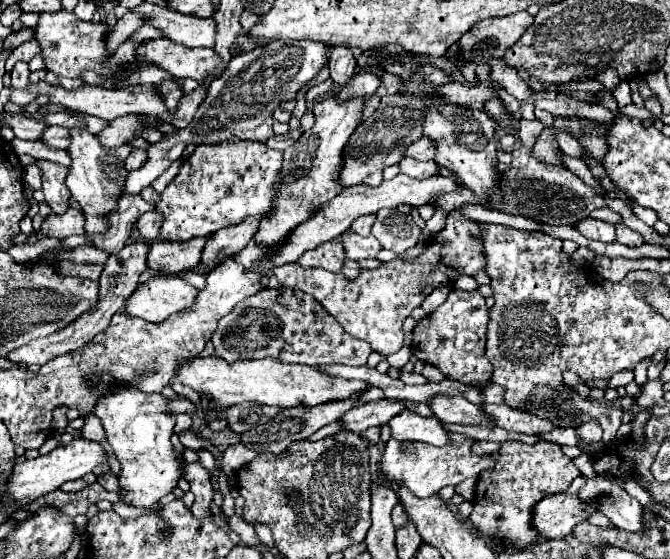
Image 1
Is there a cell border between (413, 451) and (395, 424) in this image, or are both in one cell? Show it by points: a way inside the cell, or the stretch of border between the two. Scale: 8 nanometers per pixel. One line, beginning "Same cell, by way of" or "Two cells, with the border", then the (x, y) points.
Two cells, with the border (391, 439), (398, 440), (399, 442), (424, 442), (426, 445), (441, 447), (445, 446), (445, 444), (450, 444), (450, 433)

